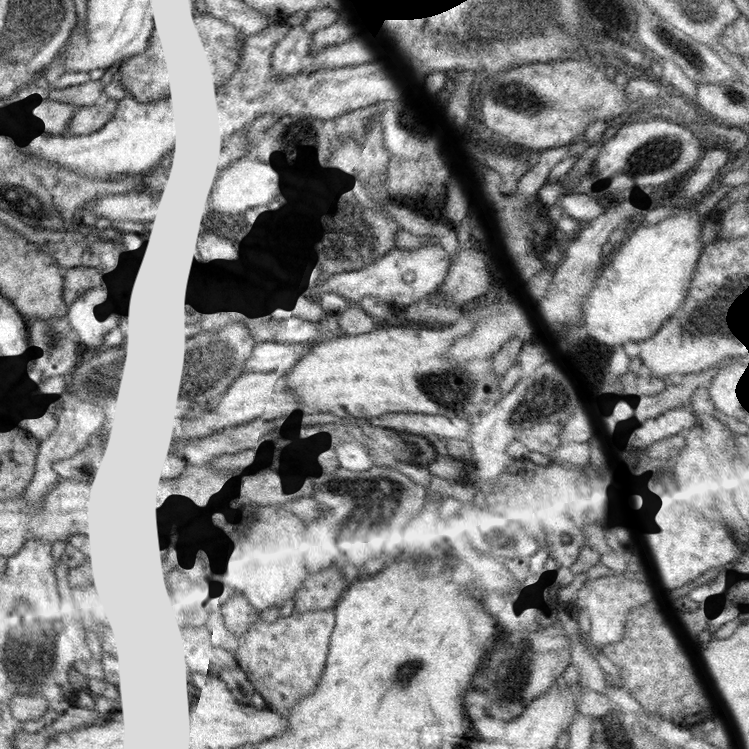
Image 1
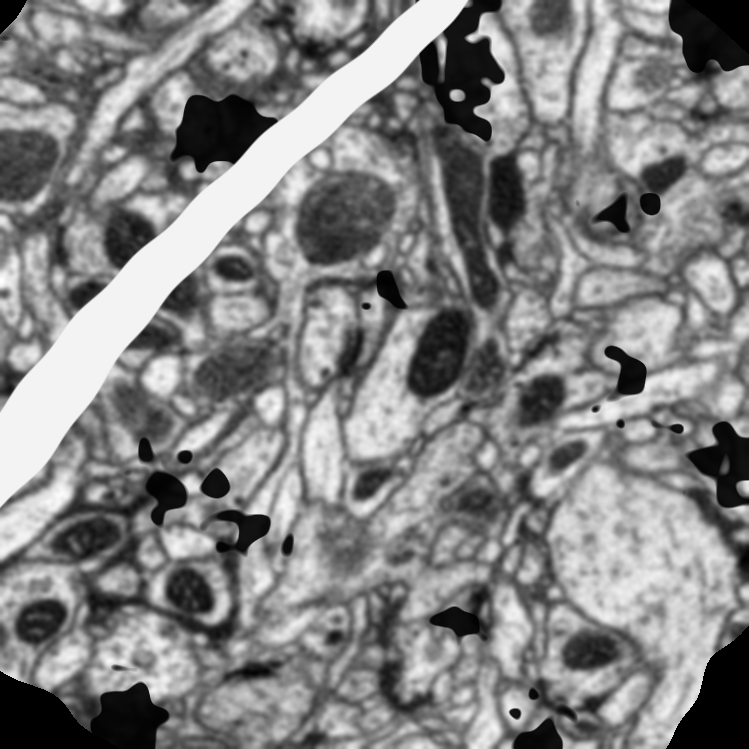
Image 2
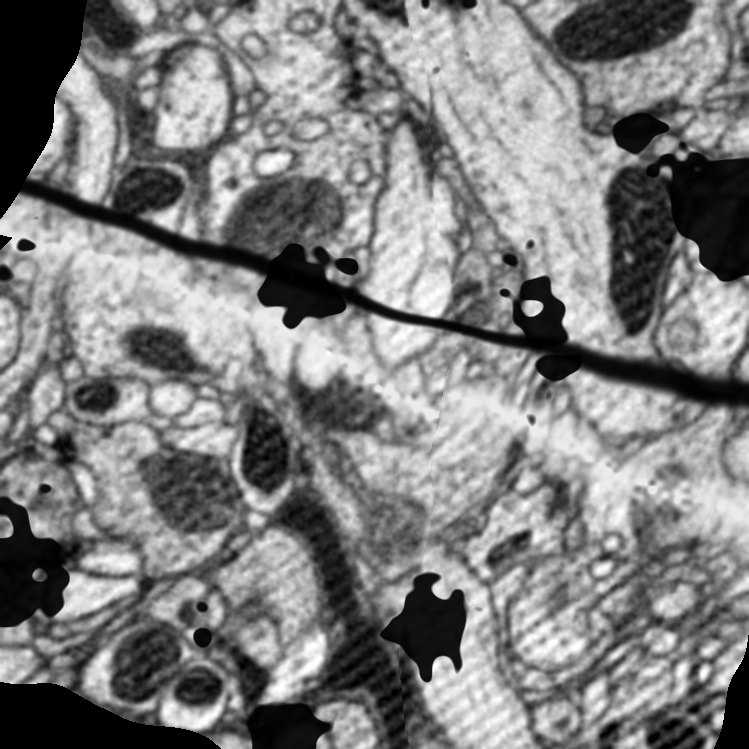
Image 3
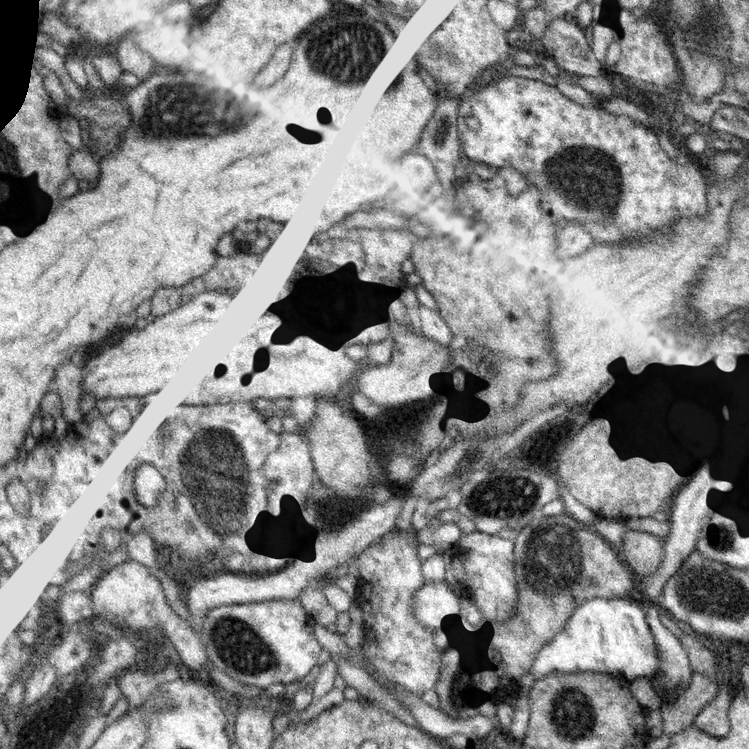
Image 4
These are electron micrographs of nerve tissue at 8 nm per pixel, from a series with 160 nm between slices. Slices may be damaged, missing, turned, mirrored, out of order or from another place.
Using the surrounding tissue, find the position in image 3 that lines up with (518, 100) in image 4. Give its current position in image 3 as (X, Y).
(640, 530)

